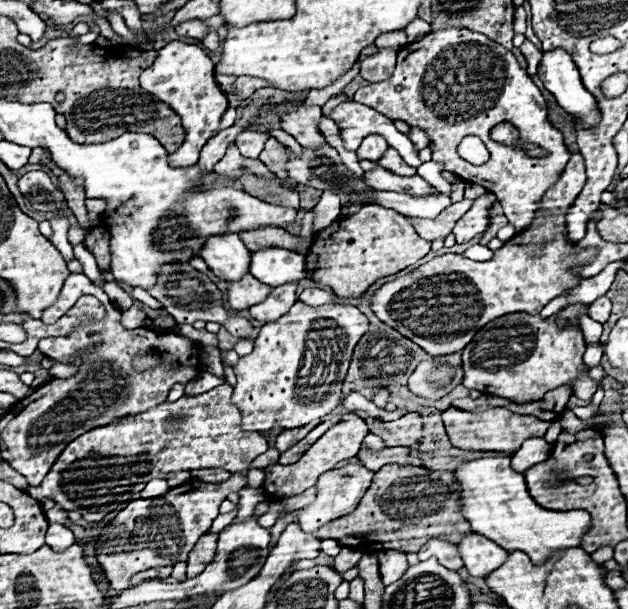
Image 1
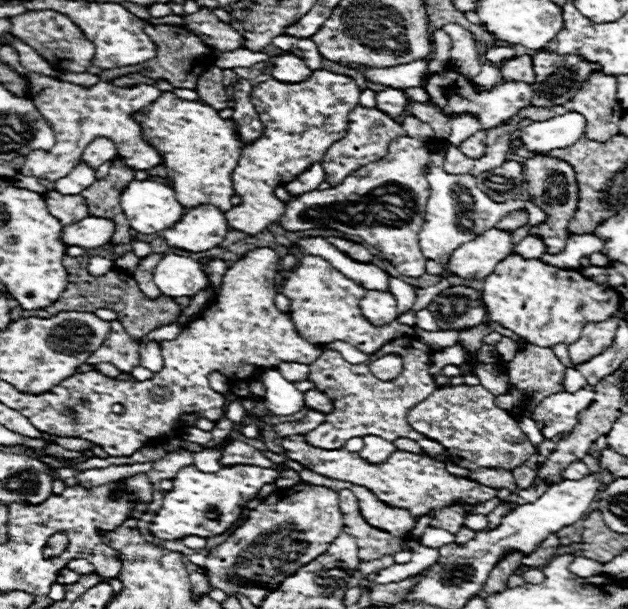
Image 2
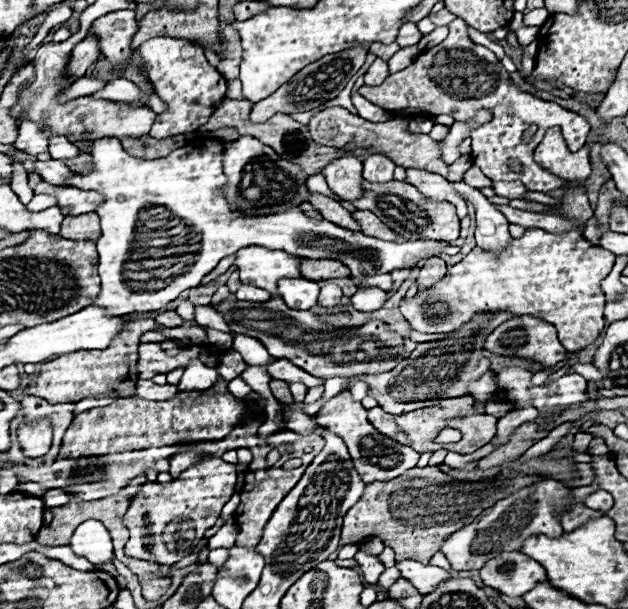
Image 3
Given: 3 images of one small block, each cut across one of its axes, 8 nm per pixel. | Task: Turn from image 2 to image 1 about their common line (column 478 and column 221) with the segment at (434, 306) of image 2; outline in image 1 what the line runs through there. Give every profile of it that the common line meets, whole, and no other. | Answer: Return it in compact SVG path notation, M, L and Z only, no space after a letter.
M168 264L168 276L158 276L152 290L148 290L172 316L178 324L194 324L196 320L204 322L218 322L226 326L226 330L238 338L248 338L254 330L252 324L246 318L236 316L234 312L226 312L226 302L222 298L222 292L216 288L210 278L198 270L194 270L190 264Z

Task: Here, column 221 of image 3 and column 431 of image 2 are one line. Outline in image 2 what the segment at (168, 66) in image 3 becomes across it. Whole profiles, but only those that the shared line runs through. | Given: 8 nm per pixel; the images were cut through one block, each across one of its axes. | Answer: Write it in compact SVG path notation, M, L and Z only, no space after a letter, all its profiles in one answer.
M452 68L446 74L444 84L436 84L436 82L438 82L436 74L430 74L430 76L426 76L426 80L422 84L422 88L428 92L430 102L434 106L438 106L448 116L458 116L458 114L476 116L482 130L490 130L494 126L498 126L500 122L506 122L520 108L526 108L526 106L532 104L532 84L526 84L526 82L500 82L492 90L482 92L482 90L476 90L474 84L468 78L464 78L460 74L460 70L456 70L456 68Z

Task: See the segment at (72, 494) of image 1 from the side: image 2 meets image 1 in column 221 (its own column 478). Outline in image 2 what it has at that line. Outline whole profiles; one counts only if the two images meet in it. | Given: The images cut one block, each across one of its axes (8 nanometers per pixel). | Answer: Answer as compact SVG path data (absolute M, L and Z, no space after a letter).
M444 386L408 412L408 424L426 438L440 442L448 458L462 468L514 470L538 450L518 428L518 422L508 412L500 410L494 400L494 394L482 386Z

